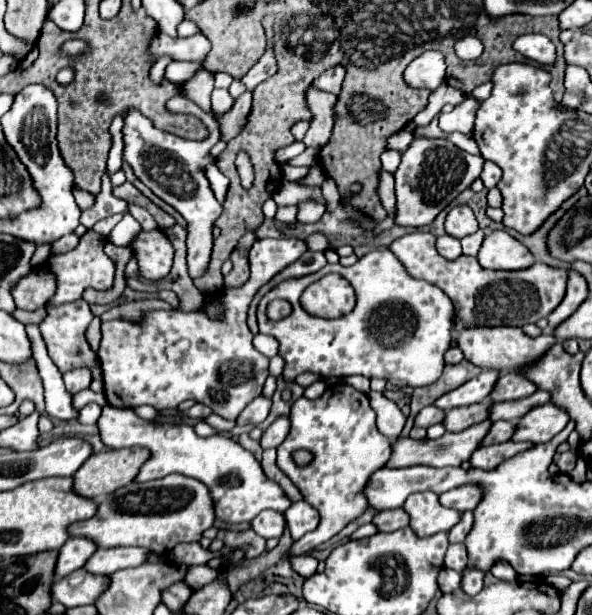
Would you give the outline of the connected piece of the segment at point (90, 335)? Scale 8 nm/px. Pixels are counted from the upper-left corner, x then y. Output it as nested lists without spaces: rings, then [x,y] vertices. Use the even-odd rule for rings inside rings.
[[[94,317],[85,334],[86,338],[88,338],[88,344],[90,344],[90,348],[92,348],[94,352],[98,352],[98,344],[100,344],[100,338],[102,338],[100,326],[101,319]]]

